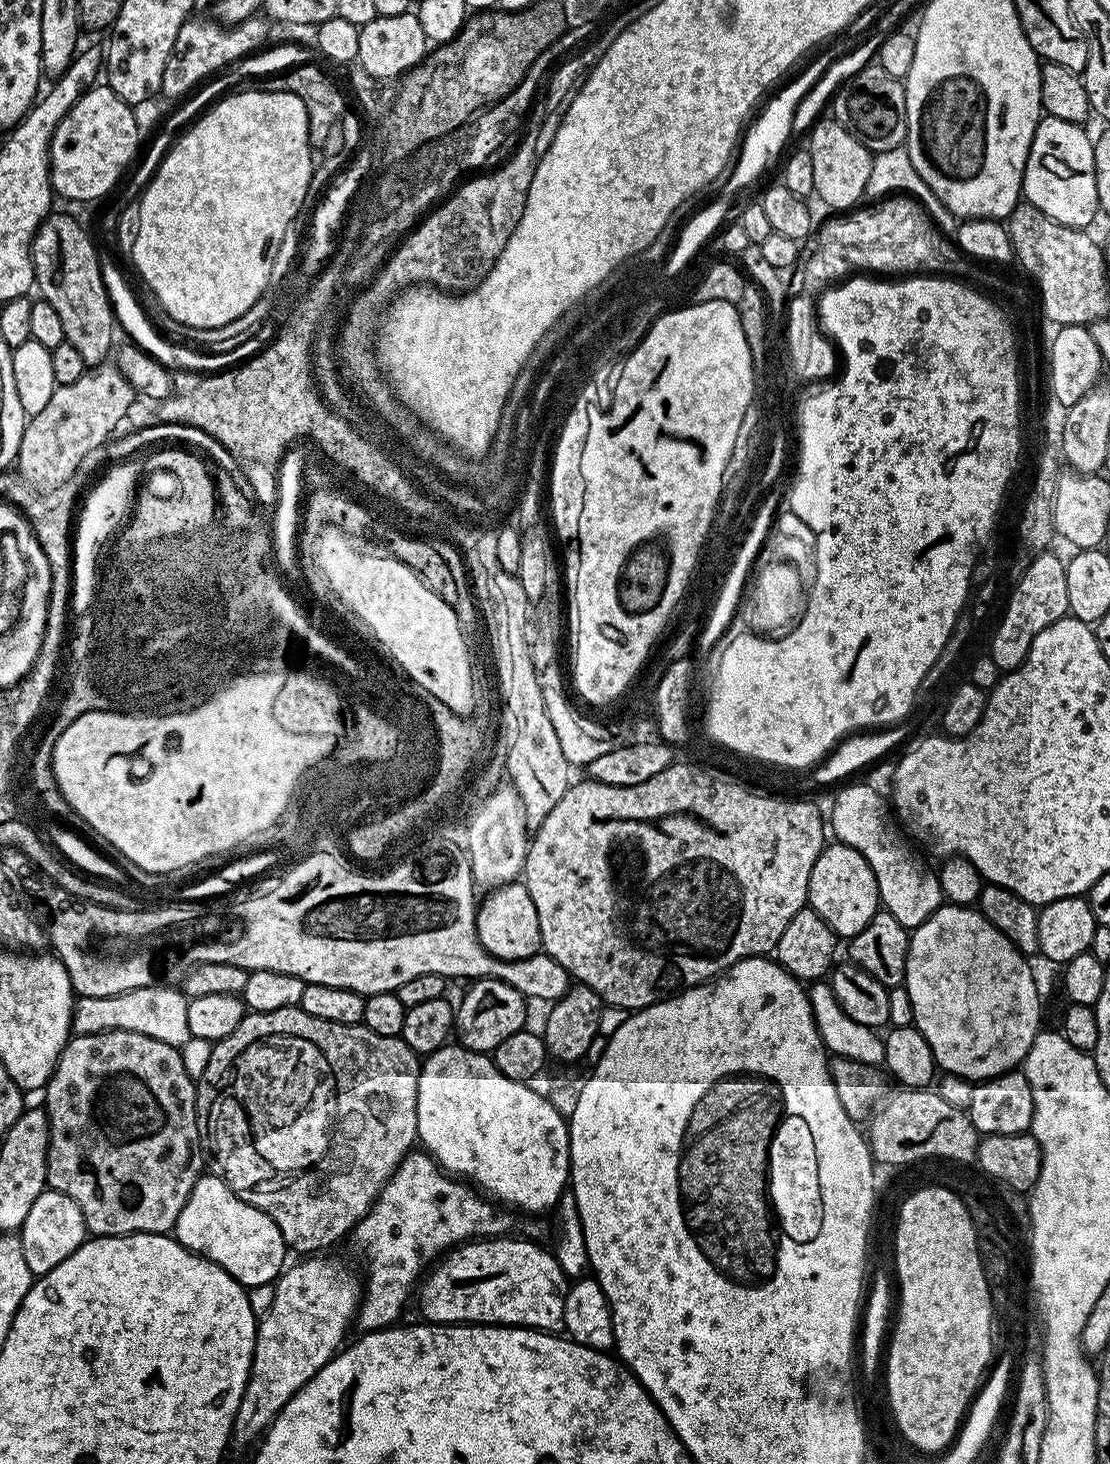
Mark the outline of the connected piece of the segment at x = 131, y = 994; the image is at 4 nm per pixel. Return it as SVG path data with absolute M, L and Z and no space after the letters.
M157 982L138 990L126 990L126 994L114 994L106 998L79 997L76 1009L72 1012L73 1033L85 1036L126 1030L134 1034L146 1034L150 1038L158 1038L158 1042L166 1042L181 1049L192 1038L190 1022L186 1019L189 997L185 996L179 987L163 988L162 984Z

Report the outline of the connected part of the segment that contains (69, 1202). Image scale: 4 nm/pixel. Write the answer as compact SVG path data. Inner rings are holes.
M45 1190L34 1198L34 1206L30 1206L30 1214L26 1214L26 1222L18 1229L22 1254L25 1255L27 1266L32 1271L33 1277L39 1278L46 1275L54 1266L58 1266L74 1250L78 1250L86 1239L86 1229L82 1210L74 1198L61 1192Z

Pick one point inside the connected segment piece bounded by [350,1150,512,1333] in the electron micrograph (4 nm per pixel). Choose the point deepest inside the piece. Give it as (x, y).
(422, 1210)

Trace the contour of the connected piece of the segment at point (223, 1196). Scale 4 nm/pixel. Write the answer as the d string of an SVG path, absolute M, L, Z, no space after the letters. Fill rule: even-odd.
M220 1176L198 1177L186 1206L182 1206L182 1214L178 1214L174 1236L189 1252L205 1256L248 1290L272 1284L286 1267L282 1230L265 1212L239 1200Z

